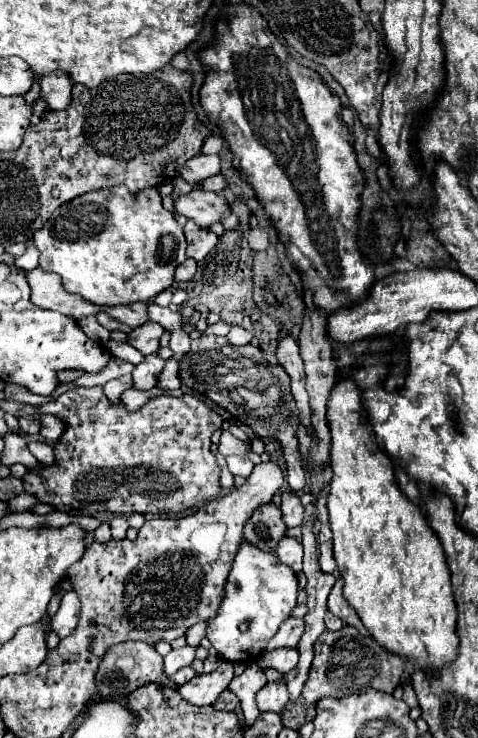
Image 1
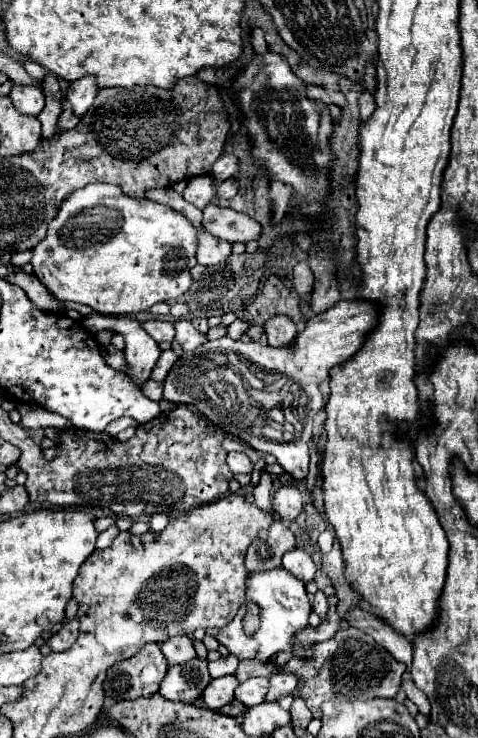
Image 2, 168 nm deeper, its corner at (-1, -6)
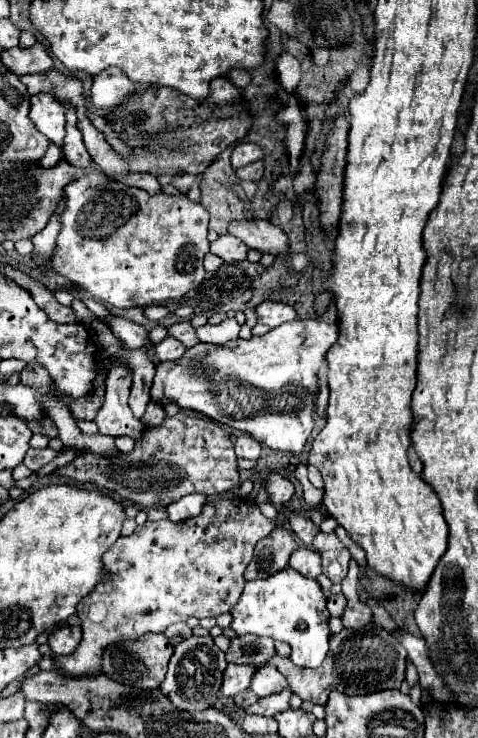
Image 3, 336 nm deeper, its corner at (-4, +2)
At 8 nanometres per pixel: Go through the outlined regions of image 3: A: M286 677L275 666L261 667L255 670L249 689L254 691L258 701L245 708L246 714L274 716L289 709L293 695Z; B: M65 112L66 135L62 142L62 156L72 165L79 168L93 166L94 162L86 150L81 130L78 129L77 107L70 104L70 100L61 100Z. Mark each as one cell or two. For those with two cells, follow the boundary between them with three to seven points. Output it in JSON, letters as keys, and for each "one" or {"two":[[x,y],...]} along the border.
{"A":{"two":[[287,688],[273,693],[260,698]]},"B":"one"}

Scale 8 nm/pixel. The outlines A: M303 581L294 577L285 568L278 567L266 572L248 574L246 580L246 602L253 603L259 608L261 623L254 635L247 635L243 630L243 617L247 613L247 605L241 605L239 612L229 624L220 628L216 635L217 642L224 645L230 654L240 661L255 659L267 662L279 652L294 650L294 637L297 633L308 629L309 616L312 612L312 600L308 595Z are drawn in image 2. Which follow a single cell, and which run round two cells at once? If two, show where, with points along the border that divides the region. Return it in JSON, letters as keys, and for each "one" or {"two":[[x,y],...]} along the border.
{"A":"one"}

